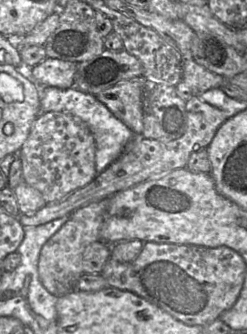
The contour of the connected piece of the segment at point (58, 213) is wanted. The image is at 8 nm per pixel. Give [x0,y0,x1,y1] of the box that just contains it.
[18,94,228,227]

